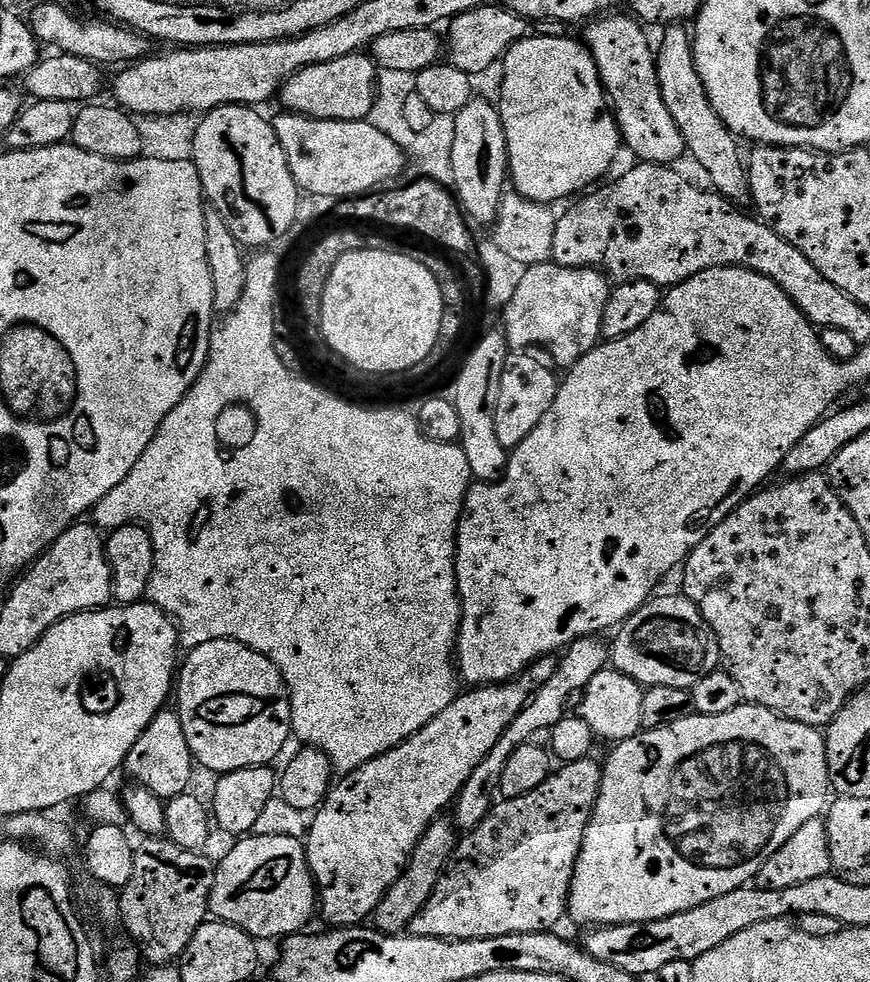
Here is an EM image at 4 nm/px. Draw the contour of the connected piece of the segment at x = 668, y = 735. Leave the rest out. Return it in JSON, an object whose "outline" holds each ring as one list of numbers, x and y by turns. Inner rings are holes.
{"outline":[[741,702,734,710,726,714,697,716,695,714,674,722,668,728,650,728,641,731,640,735,621,740,602,764,602,782,596,809,592,812,592,821,588,824,584,836,583,848,576,863,572,892,568,895,568,916,584,926,603,926,606,924,637,924,654,922,694,910,710,898,722,898,730,890,738,890,751,885,756,879,758,870,806,826,806,822,823,817,830,804,830,783,827,766,827,746,825,733,818,728,811,728,802,722,782,718,774,710,766,710,760,704]]}

